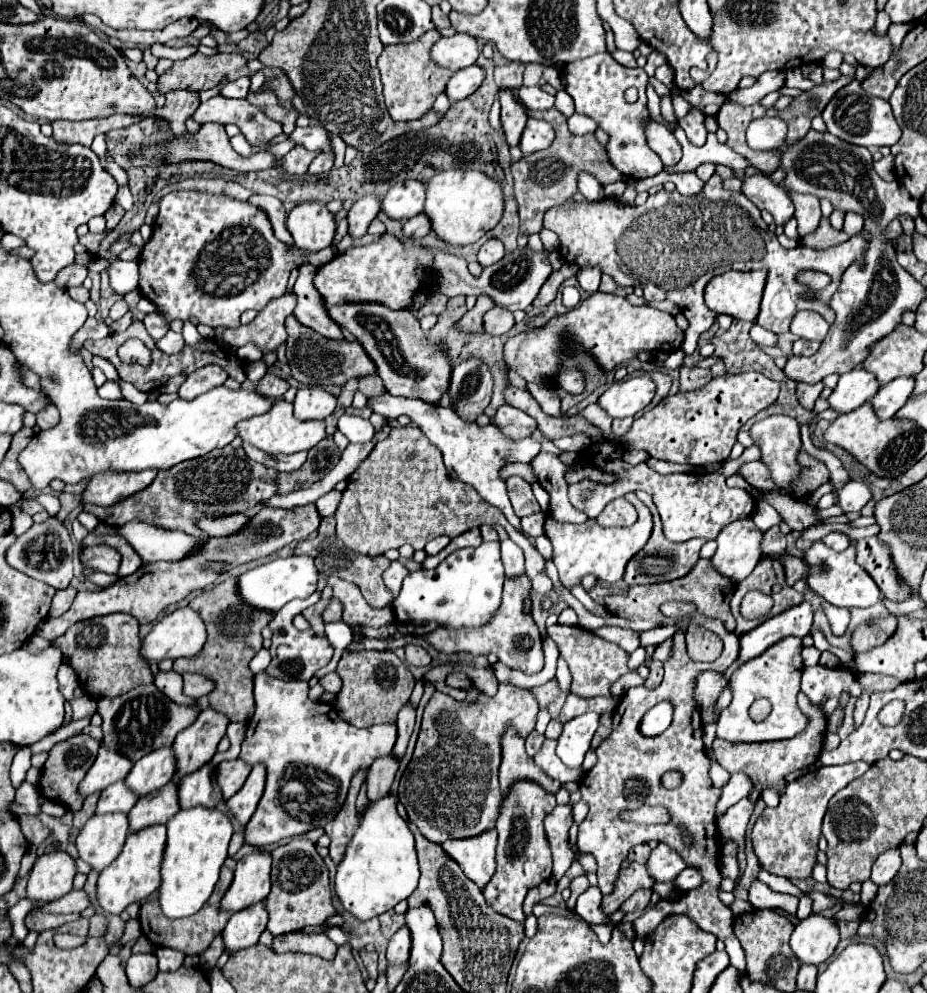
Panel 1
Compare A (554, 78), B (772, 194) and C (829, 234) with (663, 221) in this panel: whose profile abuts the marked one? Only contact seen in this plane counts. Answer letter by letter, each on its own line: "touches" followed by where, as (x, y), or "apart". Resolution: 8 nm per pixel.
A: apart
B: touches (751, 200)
C: touches (826, 248)

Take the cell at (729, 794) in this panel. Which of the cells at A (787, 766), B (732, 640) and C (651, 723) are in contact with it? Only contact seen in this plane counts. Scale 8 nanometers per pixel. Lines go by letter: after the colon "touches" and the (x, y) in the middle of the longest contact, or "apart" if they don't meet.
A: touches (748, 777)
B: touches (715, 804)
C: apart

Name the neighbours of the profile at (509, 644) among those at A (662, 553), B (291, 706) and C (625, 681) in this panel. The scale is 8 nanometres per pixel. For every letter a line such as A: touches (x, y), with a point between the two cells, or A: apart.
A: apart
B: apart
C: apart

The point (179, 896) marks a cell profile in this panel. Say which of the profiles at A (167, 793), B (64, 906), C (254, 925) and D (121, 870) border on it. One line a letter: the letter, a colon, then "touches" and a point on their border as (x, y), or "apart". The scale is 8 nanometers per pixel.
A: touches (173, 815)
B: apart
C: apart
D: touches (161, 856)

